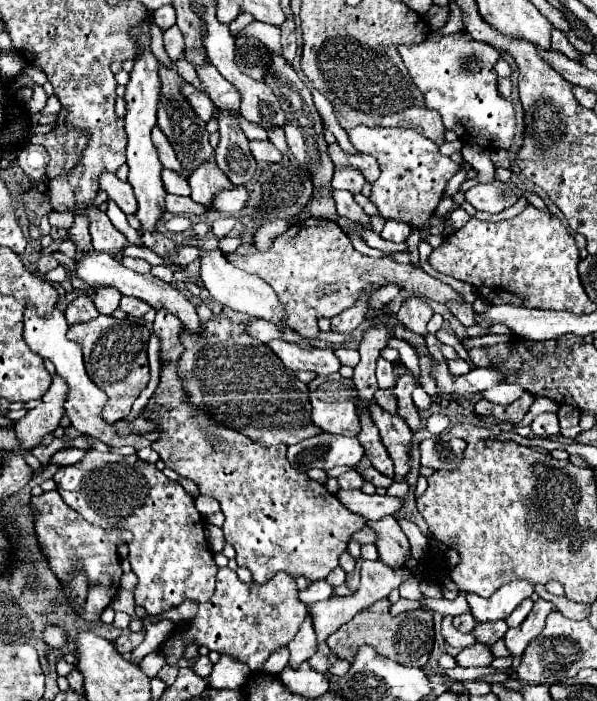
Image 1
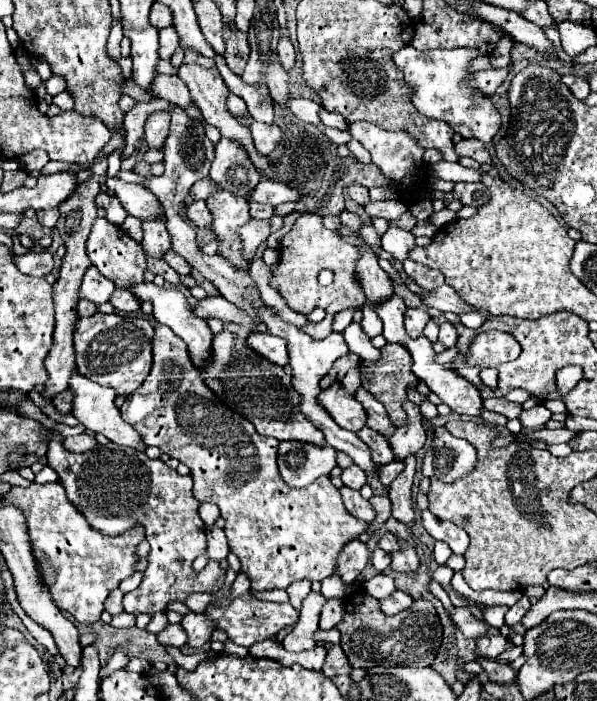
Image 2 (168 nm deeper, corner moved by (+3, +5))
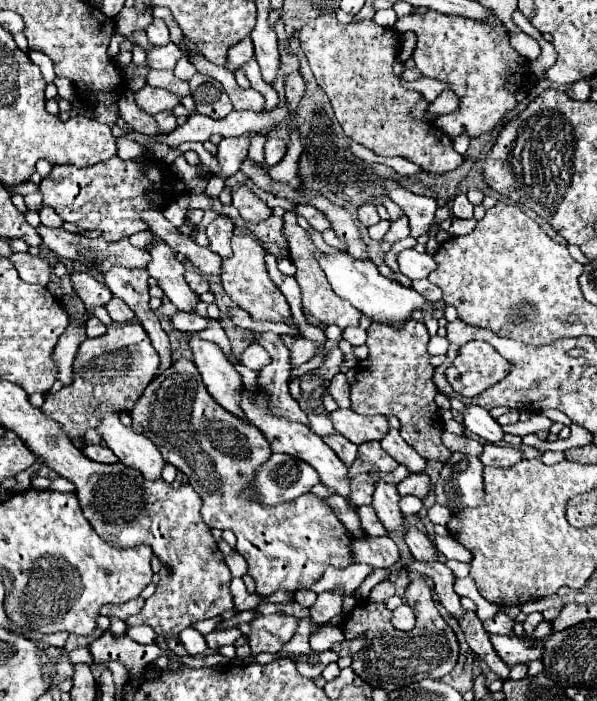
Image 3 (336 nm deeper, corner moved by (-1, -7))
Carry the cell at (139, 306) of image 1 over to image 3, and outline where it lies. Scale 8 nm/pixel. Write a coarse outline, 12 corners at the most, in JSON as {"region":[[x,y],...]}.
{"region":[[116,296],[106,304],[114,322],[128,322],[134,312]]}

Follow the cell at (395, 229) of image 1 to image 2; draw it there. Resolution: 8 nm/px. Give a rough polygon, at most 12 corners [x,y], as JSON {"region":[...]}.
{"region":[[390,226],[382,248],[396,260],[406,260],[414,248],[408,230]]}

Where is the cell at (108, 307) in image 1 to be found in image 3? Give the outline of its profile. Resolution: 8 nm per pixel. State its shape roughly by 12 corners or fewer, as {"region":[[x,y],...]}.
{"region":[[74,272],[72,286],[88,312],[106,306],[112,292],[86,272]]}

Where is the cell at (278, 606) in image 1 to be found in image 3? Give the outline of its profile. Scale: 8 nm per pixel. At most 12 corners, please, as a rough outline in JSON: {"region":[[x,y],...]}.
{"region":[[258,616],[246,634],[252,654],[280,652],[298,618]]}

